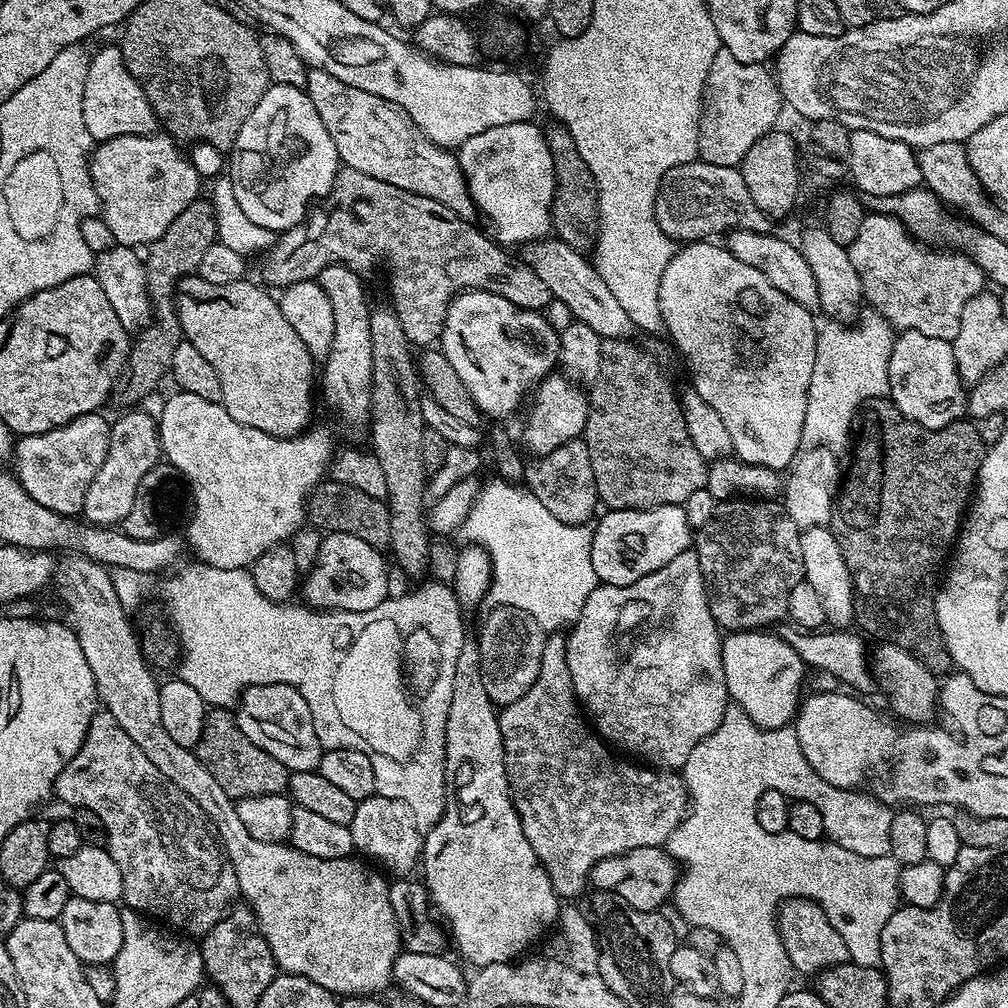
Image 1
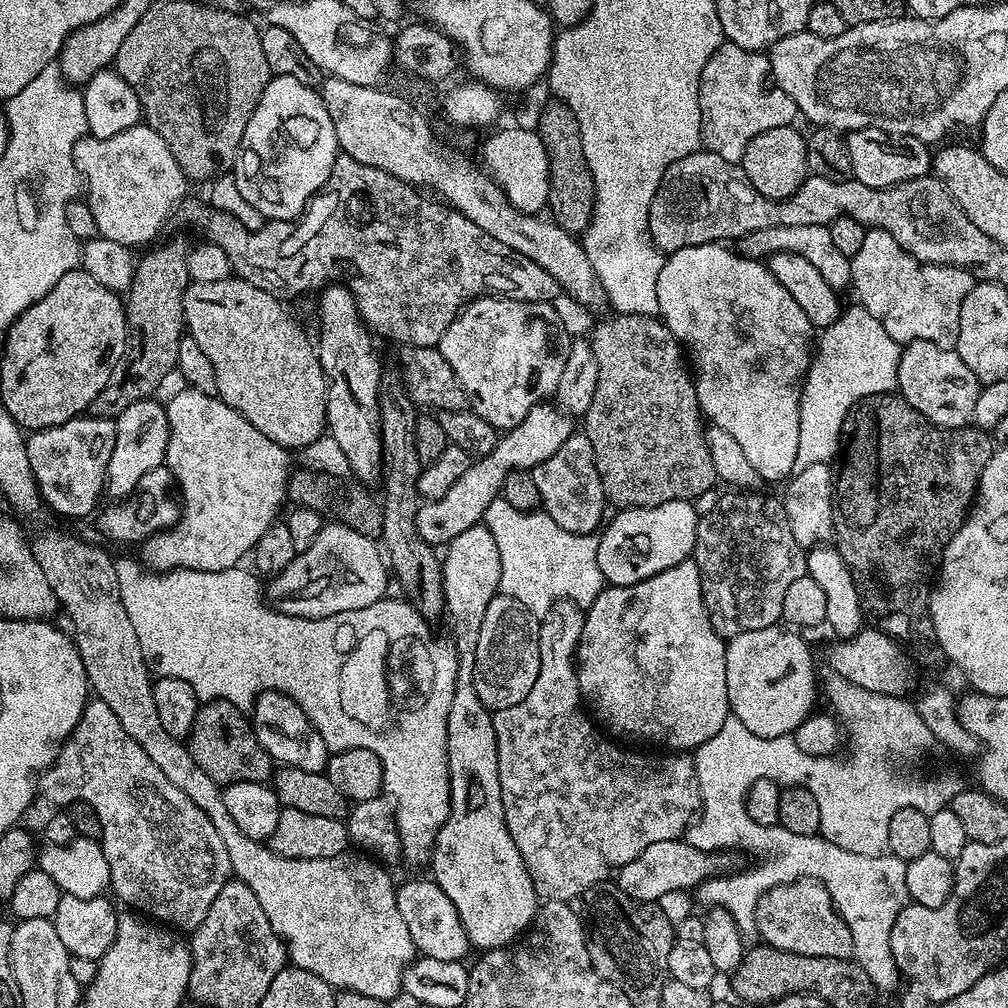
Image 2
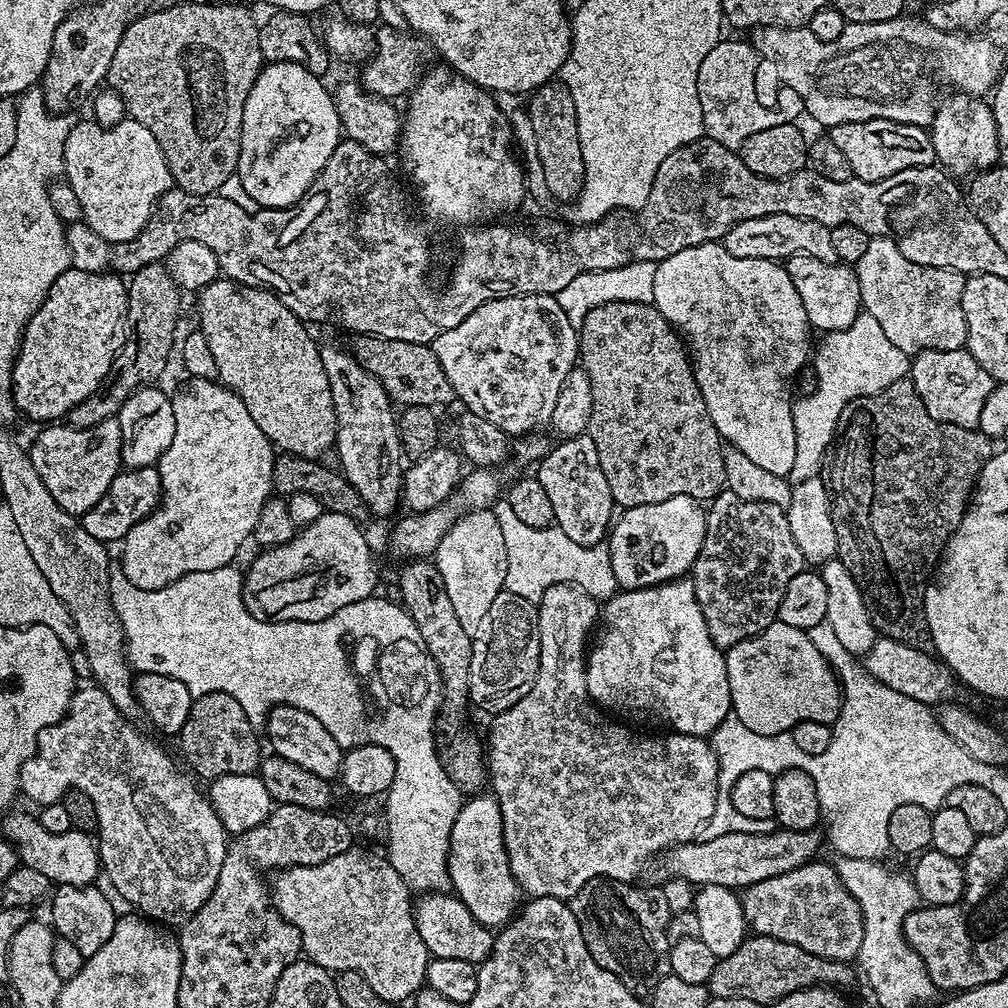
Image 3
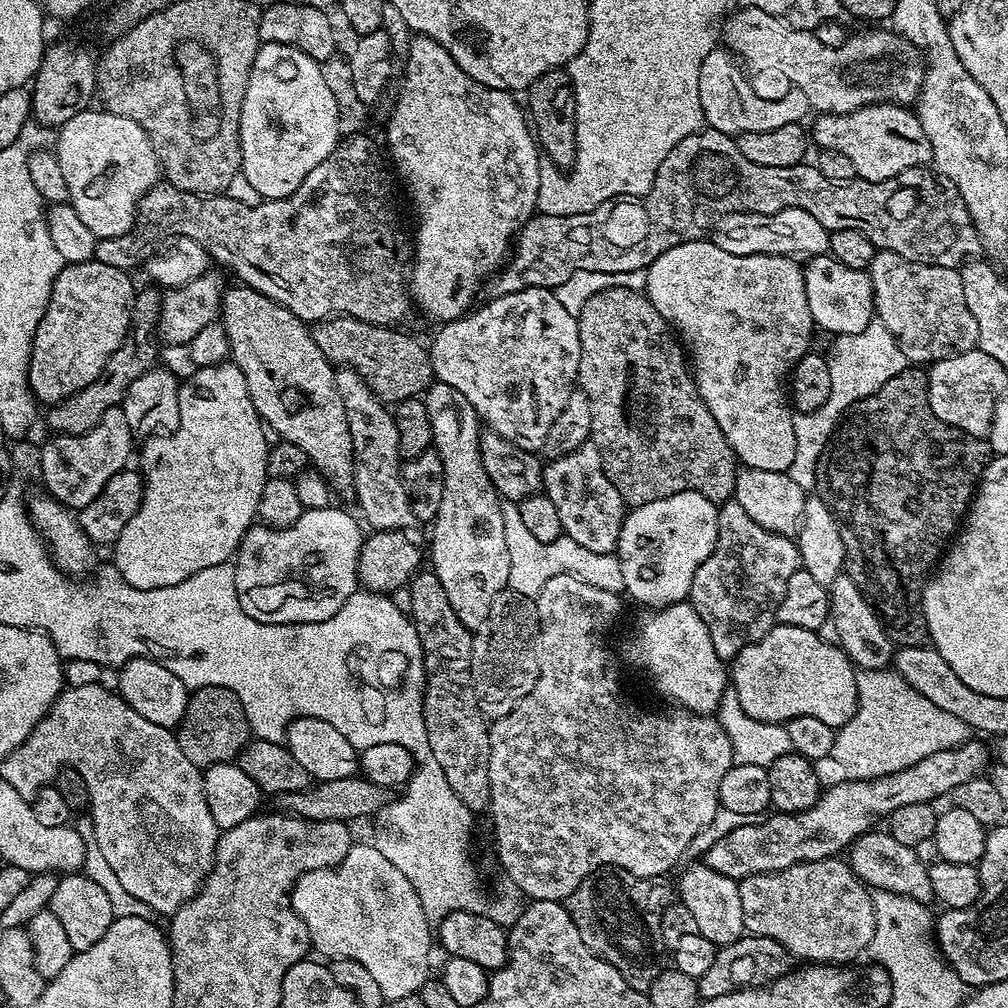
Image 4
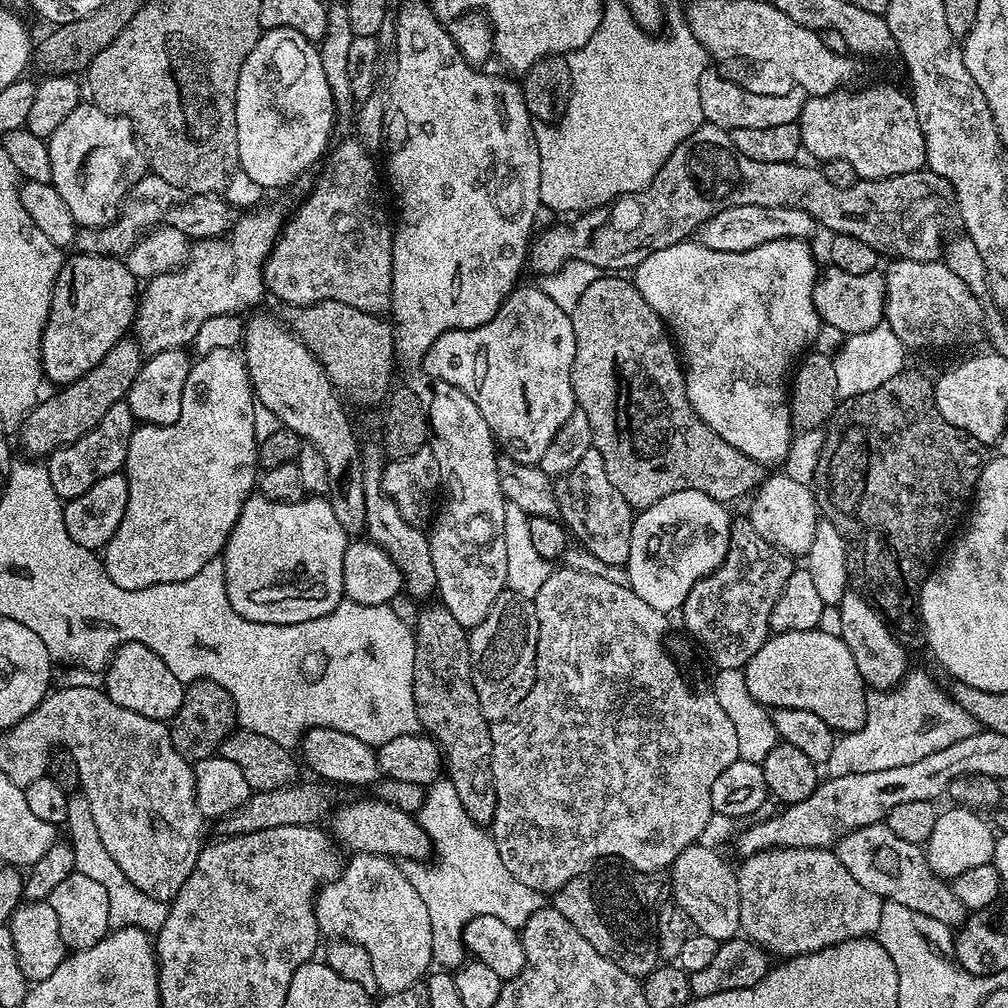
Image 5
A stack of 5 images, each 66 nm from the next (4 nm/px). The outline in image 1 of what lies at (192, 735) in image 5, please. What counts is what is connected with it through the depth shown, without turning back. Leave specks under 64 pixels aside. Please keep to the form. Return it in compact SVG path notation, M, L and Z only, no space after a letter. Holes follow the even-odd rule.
M212 708L205 715L202 738L198 738L194 751L202 766L210 770L210 774L233 801L251 796L279 796L287 793L290 775L288 768L282 766L278 758L266 754L262 746L254 746L254 742L242 734L235 715L229 709Z

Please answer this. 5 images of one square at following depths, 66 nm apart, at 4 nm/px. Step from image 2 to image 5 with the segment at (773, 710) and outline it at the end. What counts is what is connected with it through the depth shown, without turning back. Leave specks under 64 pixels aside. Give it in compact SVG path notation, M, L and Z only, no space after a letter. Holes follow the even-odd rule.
M818 629L773 633L742 671L751 696L767 708L810 710L840 734L865 724L868 688L840 636Z

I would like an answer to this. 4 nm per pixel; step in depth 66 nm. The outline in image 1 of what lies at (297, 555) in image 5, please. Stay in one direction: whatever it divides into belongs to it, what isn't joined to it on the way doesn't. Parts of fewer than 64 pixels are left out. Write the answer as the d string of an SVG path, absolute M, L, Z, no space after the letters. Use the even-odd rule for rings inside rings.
M327 533L321 539L318 558L303 577L303 603L310 608L334 612L374 610L374 606L388 599L386 582L389 565L384 564L384 555L381 549L370 546L370 542L354 538L354 534Z

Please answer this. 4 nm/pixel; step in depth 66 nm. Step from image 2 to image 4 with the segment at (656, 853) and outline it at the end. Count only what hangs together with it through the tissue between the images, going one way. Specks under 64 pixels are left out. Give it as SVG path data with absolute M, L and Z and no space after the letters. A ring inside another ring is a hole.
M969 738L957 748L930 754L922 762L894 774L829 785L810 810L776 812L764 818L769 820L737 823L737 828L709 846L708 853L702 856L703 863L739 882L758 874L781 872L802 862L839 857L844 847L845 851L858 837L875 829L879 825L876 823L898 810L898 806L910 806L910 802L931 804L939 801L939 796L947 797L956 786L979 777L989 767L988 748L983 739L976 739Z

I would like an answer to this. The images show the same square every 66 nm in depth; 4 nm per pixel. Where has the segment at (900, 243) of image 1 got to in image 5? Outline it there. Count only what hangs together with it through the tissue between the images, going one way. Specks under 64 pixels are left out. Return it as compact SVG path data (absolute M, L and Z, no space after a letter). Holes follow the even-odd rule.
M893 259L888 272L883 273L886 286L884 307L888 327L898 334L905 349L968 348L986 336L986 315L981 297L975 296L940 260Z

